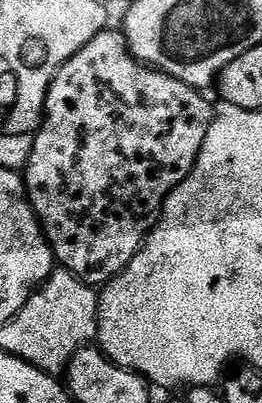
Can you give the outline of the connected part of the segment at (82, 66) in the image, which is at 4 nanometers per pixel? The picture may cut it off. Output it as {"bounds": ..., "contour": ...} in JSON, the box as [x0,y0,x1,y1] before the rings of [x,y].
{"bounds":[22,28,214,288],"contour":[[[115,28],[106,29],[98,36],[94,36],[94,40],[86,44],[86,48],[82,48],[70,60],[66,60],[66,64],[62,64],[62,68],[54,76],[48,89],[48,99],[44,105],[44,122],[34,135],[34,148],[30,152],[30,160],[22,173],[24,187],[28,190],[28,202],[32,205],[32,211],[44,230],[44,238],[52,249],[53,259],[63,269],[69,270],[74,277],[85,282],[87,286],[100,288],[114,276],[122,273],[126,264],[130,264],[130,260],[134,260],[134,256],[148,239],[148,234],[156,226],[157,215],[166,199],[172,195],[172,189],[182,184],[186,176],[190,176],[202,152],[206,132],[214,117],[214,109],[212,110],[211,104],[204,97],[205,95],[195,90],[194,87],[182,84],[169,74],[163,74],[160,70],[145,66],[137,58],[133,58],[124,41],[123,33]]]}

